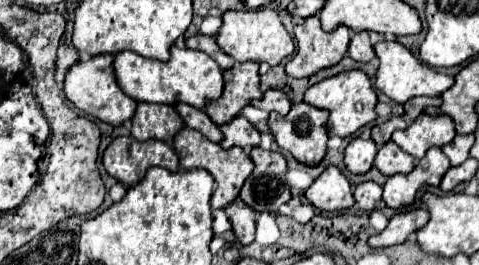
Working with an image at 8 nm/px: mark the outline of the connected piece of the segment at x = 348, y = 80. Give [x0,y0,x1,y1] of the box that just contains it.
[305,70,377,136]

